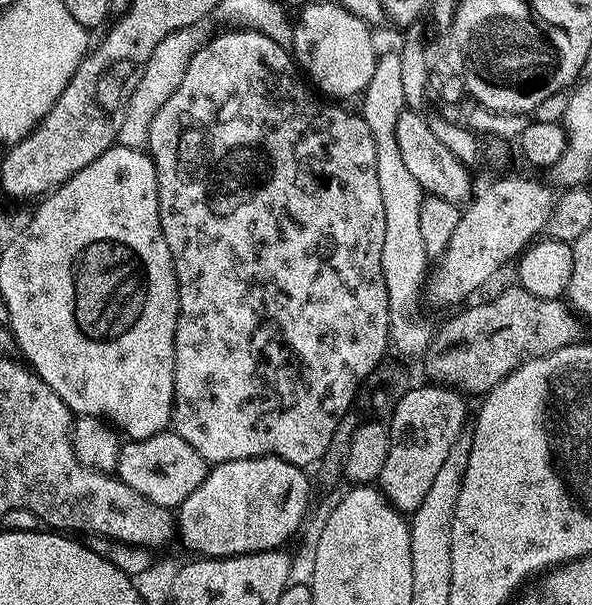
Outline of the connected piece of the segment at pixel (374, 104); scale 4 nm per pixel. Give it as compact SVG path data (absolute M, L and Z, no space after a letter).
M392 48L379 55L376 60L374 76L366 84L359 99L358 112L370 124L371 135L378 156L378 188L382 188L382 208L386 208L386 241L382 243L382 276L386 280L388 307L393 315L408 314L420 298L420 289L424 286L424 273L428 270L430 259L426 247L422 245L422 231L418 224L420 205L425 193L414 180L402 161L402 152L398 149L398 140L394 128L398 116L406 108L403 100L401 81L401 59L399 49Z

